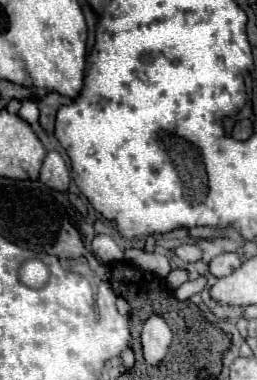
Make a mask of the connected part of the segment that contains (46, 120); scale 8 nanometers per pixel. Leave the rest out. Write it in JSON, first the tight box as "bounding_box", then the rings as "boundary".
{"bounding_box":[38,93,70,133],"boundary":[[[50,93],[46,95],[38,107],[40,107],[40,125],[46,133],[52,133],[54,131],[54,119],[56,119],[56,111],[58,107],[70,103],[68,97],[62,97],[62,95],[56,95],[56,93]]]}

